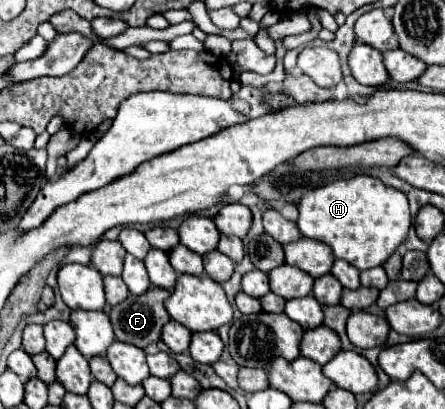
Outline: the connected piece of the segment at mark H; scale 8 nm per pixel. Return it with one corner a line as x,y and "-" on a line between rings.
353,176
305,192
299,200
297,226
305,238
331,246
335,258
347,260
357,270
367,270
381,266
403,244
411,228
411,214
401,190
385,186
379,178

